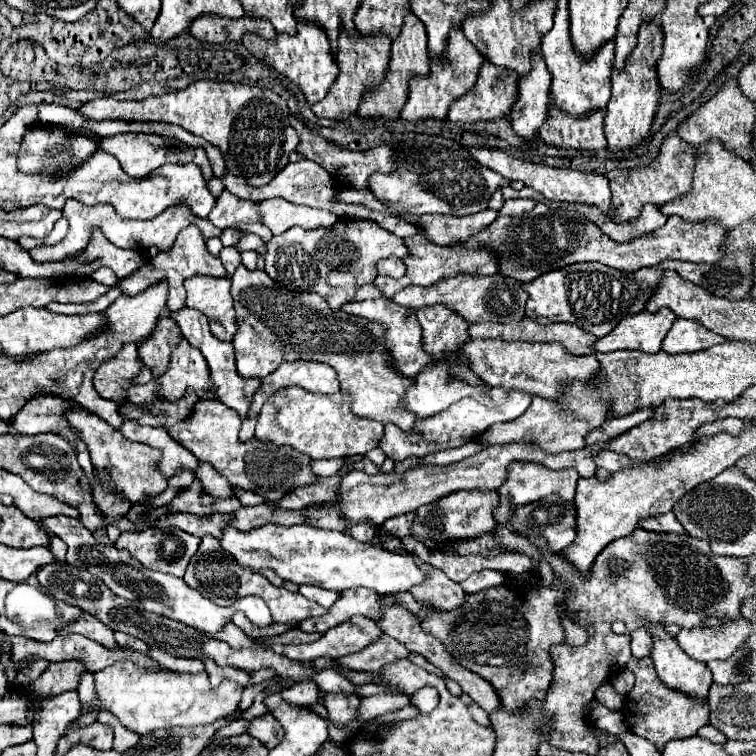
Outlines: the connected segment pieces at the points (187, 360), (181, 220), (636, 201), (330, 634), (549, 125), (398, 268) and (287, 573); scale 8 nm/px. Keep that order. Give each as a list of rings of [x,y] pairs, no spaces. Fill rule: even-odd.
[[[182,338],[170,354],[166,372],[158,376],[158,396],[178,400],[184,396],[186,388],[192,388],[200,400],[216,398],[216,394],[208,392],[210,376],[204,356],[186,338]]]
[[[66,200],[66,206],[64,206],[64,218],[70,222],[70,228],[68,228],[68,234],[62,242],[54,244],[54,246],[38,246],[34,250],[30,250],[30,256],[36,260],[36,262],[56,262],[56,260],[62,260],[66,256],[74,256],[78,252],[82,252],[82,248],[88,244],[88,238],[90,238],[90,230],[92,228],[100,228],[104,232],[104,236],[120,246],[120,248],[150,248],[150,246],[156,246],[158,250],[168,250],[172,248],[176,236],[180,234],[180,230],[184,230],[188,224],[194,224],[200,228],[204,240],[208,238],[214,238],[214,236],[220,236],[222,230],[216,228],[208,218],[198,218],[194,216],[188,208],[184,206],[172,206],[168,210],[164,210],[160,216],[152,218],[152,220],[128,220],[128,218],[122,218],[110,204],[96,204],[96,206],[86,206],[78,200]]]
[[[668,134],[668,138],[664,140],[660,148],[660,156],[648,168],[610,170],[606,178],[610,180],[612,202],[616,206],[614,220],[620,224],[634,222],[640,216],[644,204],[662,208],[664,204],[688,194],[692,190],[692,176],[694,176],[694,166],[696,166],[696,156],[692,150],[694,146],[682,140],[678,134]]]
[[[354,616],[344,624],[328,630],[314,644],[273,645],[271,649],[291,660],[316,660],[316,658],[340,658],[346,654],[354,654],[366,648],[372,640],[378,640],[380,628],[376,622],[366,616]]]
[[[550,106],[550,116],[540,128],[540,138],[554,148],[572,148],[582,152],[598,152],[606,148],[604,136],[604,110],[592,112],[588,120],[572,120],[564,112],[556,112],[556,106]]]
[[[390,256],[390,258],[384,258],[384,260],[378,260],[376,264],[376,270],[378,274],[382,276],[392,276],[392,278],[402,278],[406,268],[404,268],[404,262],[396,256]]]
[[[266,524],[262,528],[250,530],[250,532],[242,532],[236,530],[234,526],[226,526],[222,532],[222,550],[226,550],[230,556],[234,556],[234,560],[238,560],[238,564],[250,572],[260,572],[260,570],[272,570],[276,572],[282,580],[294,582],[294,584],[314,584],[326,590],[348,590],[348,588],[370,588],[378,594],[396,594],[396,592],[406,592],[412,586],[420,584],[424,580],[424,572],[414,564],[412,556],[402,556],[402,554],[394,554],[388,552],[386,548],[378,546],[378,544],[364,544],[358,542],[356,538],[352,538],[350,534],[344,532],[332,532],[332,530],[320,530],[320,528],[312,528],[306,524],[298,524],[298,526],[278,526],[278,524]]]

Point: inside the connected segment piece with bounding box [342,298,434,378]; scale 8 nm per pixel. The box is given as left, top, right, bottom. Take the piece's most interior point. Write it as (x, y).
(403, 333)

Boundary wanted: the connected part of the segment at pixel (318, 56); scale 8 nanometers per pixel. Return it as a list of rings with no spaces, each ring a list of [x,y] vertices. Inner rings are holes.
[[[298,24],[296,36],[278,34],[276,42],[260,40],[258,36],[246,36],[242,42],[256,60],[272,66],[276,72],[284,74],[290,82],[298,84],[310,106],[320,102],[328,94],[330,86],[336,82],[338,64],[336,64],[332,52],[328,52],[328,38],[324,36],[324,32],[320,32],[320,28],[312,28],[312,24]]]

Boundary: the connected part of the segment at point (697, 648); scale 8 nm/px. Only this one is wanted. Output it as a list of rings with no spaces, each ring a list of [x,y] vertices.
[[[740,618],[720,630],[680,630],[676,642],[688,656],[708,664],[710,660],[724,660],[736,652],[736,648],[750,636],[750,630],[752,624],[748,624],[748,618]]]

